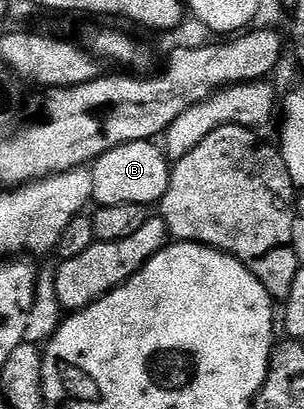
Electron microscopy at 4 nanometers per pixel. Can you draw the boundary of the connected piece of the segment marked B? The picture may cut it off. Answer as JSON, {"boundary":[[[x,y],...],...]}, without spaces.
{"boundary":[[[156,142],[124,143],[112,147],[94,159],[91,164],[93,172],[93,199],[100,206],[123,205],[124,203],[160,204],[163,193],[167,193],[170,160]]]}

